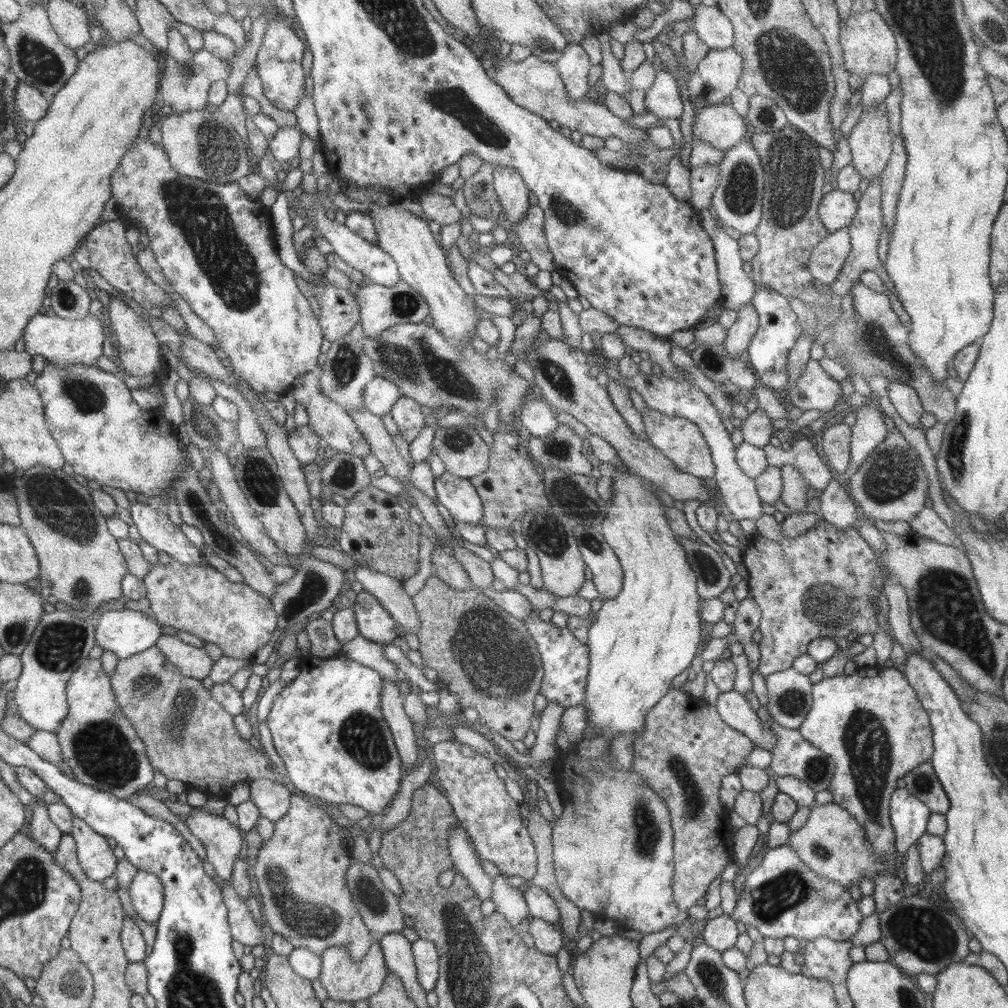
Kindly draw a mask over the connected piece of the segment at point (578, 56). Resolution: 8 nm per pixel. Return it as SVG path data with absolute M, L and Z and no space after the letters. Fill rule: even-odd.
M568 43L555 65L562 77L566 94L572 100L586 99L589 91L588 70L591 62L582 45Z

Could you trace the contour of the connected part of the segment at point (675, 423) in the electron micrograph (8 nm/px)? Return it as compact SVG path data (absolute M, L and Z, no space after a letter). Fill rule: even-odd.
M646 407L641 412L649 443L662 452L681 472L686 472L702 480L715 477L715 467L711 452L698 426L681 416L666 416L662 412Z

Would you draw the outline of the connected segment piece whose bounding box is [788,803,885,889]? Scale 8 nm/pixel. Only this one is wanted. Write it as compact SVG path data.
M834 803L816 804L806 824L790 833L788 845L819 877L836 881L847 889L852 884L859 884L862 876L873 879L885 867L881 864L881 856L875 854L865 840L862 825L845 808Z

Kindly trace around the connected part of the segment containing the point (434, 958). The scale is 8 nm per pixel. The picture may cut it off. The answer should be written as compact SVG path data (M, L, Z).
M419 938L412 943L412 954L420 987L427 993L434 991L439 976L439 958L436 946L430 940Z

